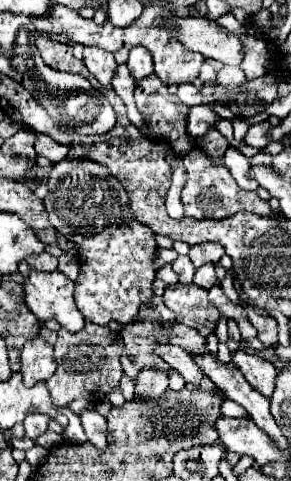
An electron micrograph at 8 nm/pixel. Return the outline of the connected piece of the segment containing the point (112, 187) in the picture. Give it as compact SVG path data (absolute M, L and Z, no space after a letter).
M63 159L55 163L47 179L47 187L49 193L43 199L43 203L49 213L51 225L79 247L81 273L75 281L75 301L79 311L85 315L85 319L93 321L95 325L107 325L109 321L117 321L121 325L133 323L137 319L141 303L153 297L153 259L157 255L155 233L133 217L127 191L111 175L111 171L99 163L93 163L89 159Z

